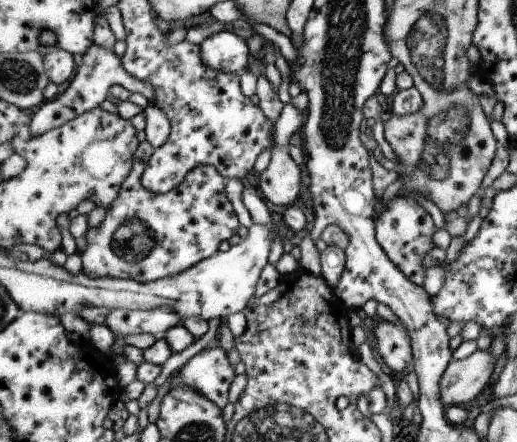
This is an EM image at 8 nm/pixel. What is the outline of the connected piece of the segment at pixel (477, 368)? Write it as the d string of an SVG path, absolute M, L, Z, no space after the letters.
M478 349L462 360L451 360L441 379L441 399L445 405L463 405L473 401L491 381L497 358L490 350Z

